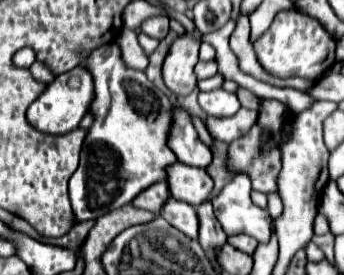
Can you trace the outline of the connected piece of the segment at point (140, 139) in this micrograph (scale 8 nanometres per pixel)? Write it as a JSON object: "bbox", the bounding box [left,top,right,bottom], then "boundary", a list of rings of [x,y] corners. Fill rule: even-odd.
{"bbox":[70,43,176,223],"boundary":[[[116,43],[90,51],[82,67],[92,73],[94,81],[94,99],[88,107],[94,123],[86,133],[80,165],[70,177],[70,201],[76,223],[98,219],[130,203],[148,185],[164,181],[164,165],[176,161],[176,155],[166,145],[172,125],[172,103],[146,79],[144,71],[128,69]]]}

